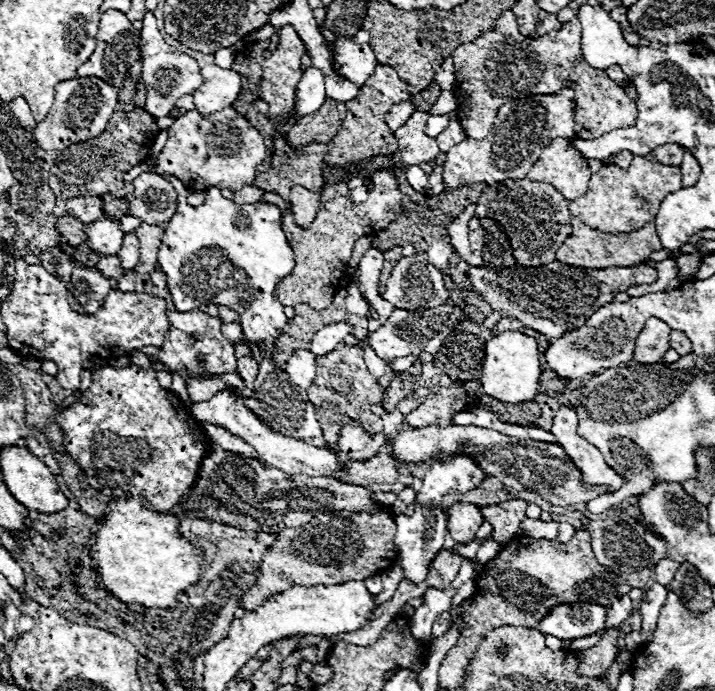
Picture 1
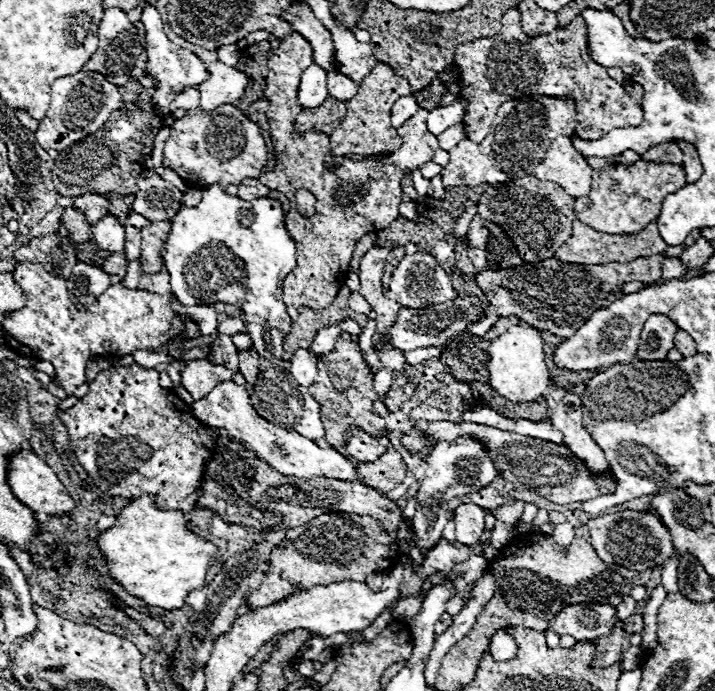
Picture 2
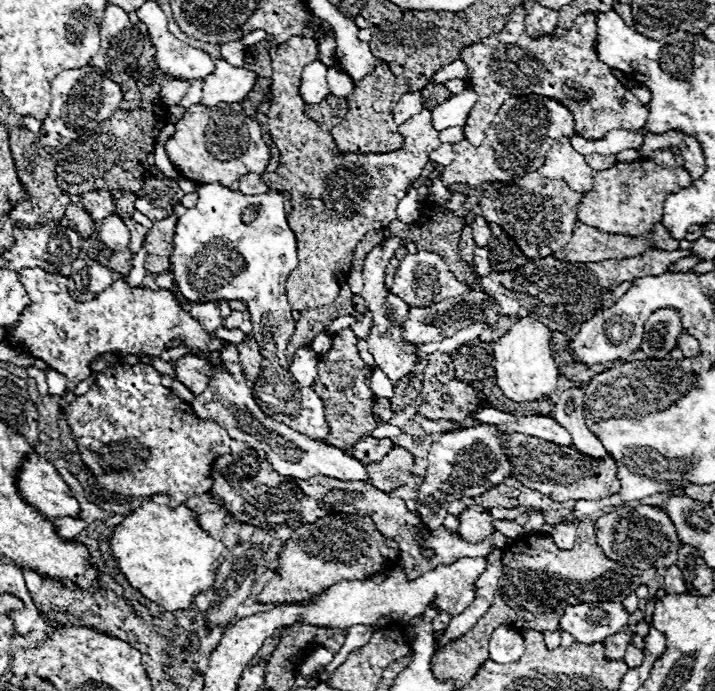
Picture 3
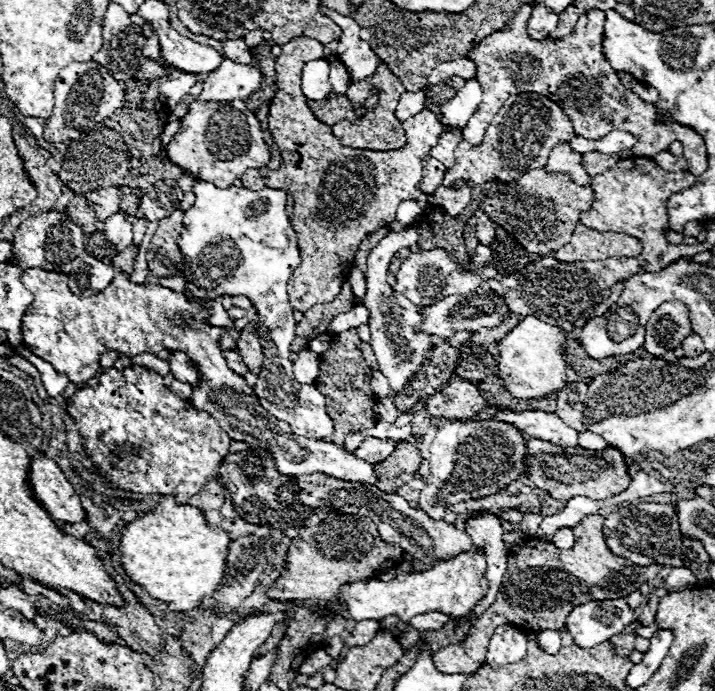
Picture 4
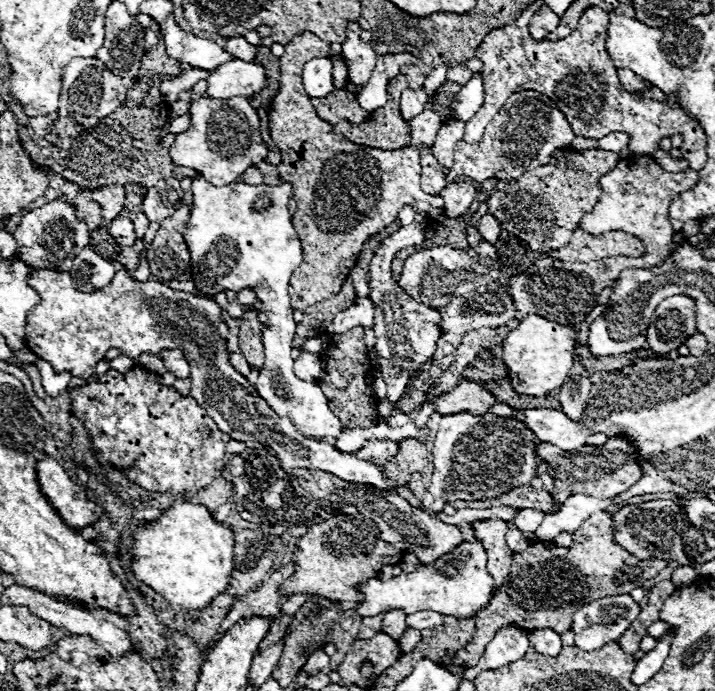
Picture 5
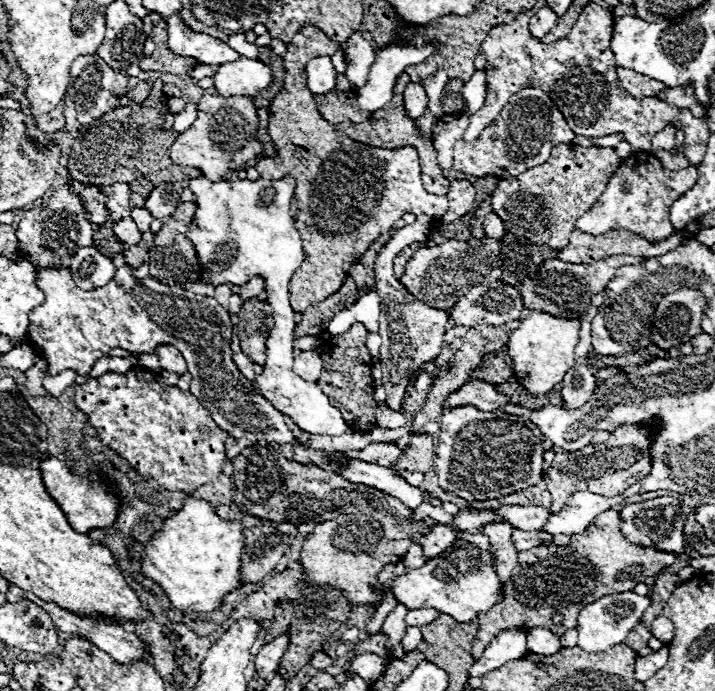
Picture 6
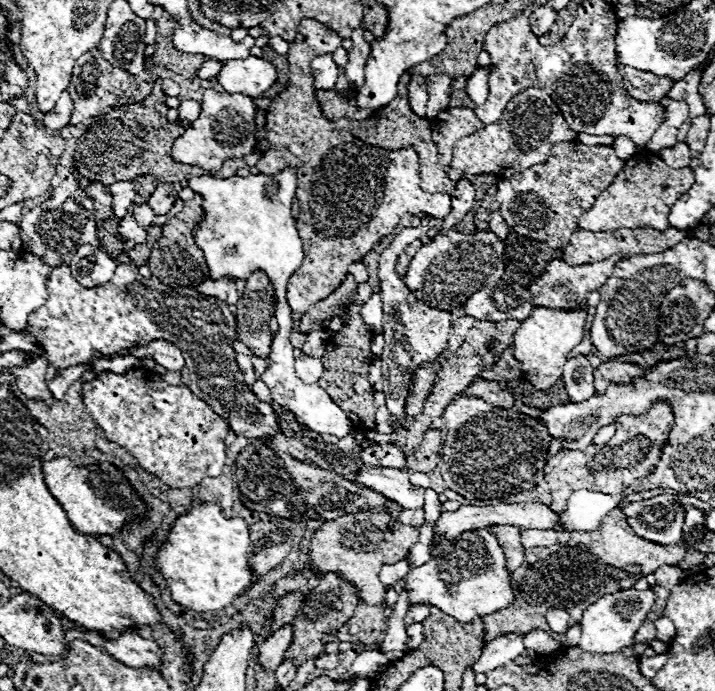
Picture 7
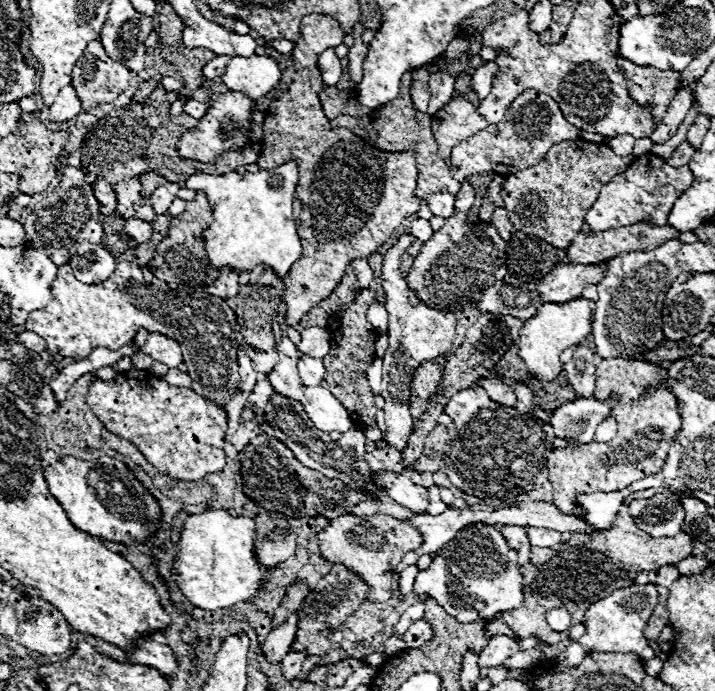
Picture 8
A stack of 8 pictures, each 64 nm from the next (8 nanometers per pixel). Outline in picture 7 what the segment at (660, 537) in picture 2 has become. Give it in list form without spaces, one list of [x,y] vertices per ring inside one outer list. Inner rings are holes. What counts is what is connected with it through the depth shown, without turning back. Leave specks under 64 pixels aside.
[[[660,494],[650,500],[630,502],[624,512],[628,516],[628,524],[646,540],[676,544],[682,538],[684,508],[678,496]]]

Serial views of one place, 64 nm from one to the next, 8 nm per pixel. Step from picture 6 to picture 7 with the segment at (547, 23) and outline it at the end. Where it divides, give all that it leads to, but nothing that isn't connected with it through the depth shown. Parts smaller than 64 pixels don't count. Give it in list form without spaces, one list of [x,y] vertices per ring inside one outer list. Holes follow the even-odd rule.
[[[542,4],[540,8],[536,8],[530,16],[530,26],[532,26],[532,32],[536,36],[542,36],[542,34],[550,32],[554,22],[556,22],[556,10],[548,4]]]

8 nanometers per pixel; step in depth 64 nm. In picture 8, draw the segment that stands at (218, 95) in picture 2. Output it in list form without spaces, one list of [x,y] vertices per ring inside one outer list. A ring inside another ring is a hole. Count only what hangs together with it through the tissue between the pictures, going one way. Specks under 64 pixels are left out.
[[[252,54],[248,58],[234,56],[226,66],[222,80],[228,90],[246,94],[252,102],[270,92],[282,78],[278,62],[270,56]]]

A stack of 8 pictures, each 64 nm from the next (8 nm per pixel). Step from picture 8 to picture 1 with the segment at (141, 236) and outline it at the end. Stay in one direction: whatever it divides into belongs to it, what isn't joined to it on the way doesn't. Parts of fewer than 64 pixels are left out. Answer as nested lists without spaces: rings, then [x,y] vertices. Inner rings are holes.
[[[104,218],[104,220],[96,220],[92,224],[86,224],[86,234],[88,234],[86,244],[100,254],[112,256],[112,254],[118,254],[122,248],[124,232],[122,232],[120,224],[112,218]]]

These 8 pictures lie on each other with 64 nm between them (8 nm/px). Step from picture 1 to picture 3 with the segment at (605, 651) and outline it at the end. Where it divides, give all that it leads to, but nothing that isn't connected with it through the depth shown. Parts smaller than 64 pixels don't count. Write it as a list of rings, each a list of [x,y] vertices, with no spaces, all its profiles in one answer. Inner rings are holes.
[[[622,628],[616,636],[608,636],[608,640],[604,640],[606,646],[606,658],[608,660],[620,660],[626,654],[626,648],[630,646],[632,640],[632,632],[628,632],[628,628]]]

